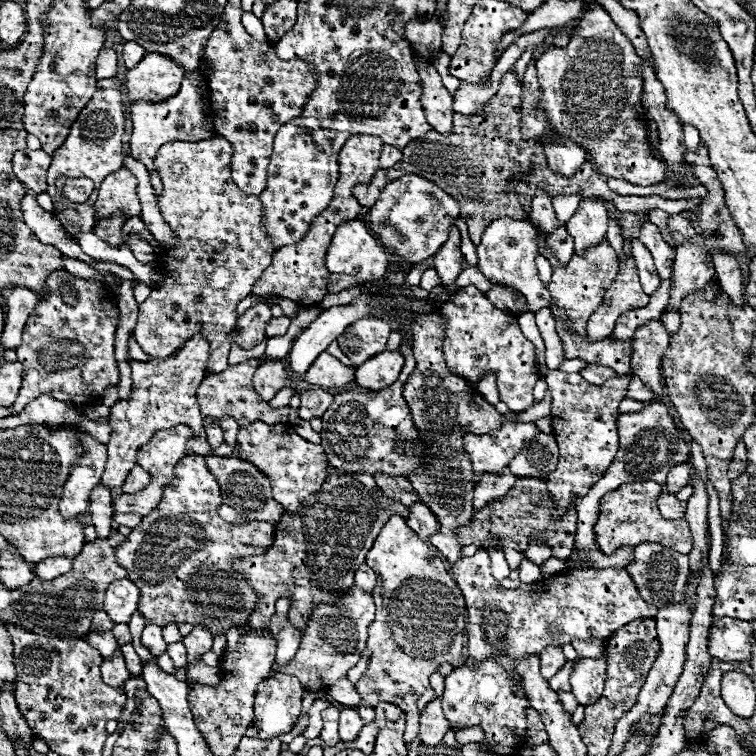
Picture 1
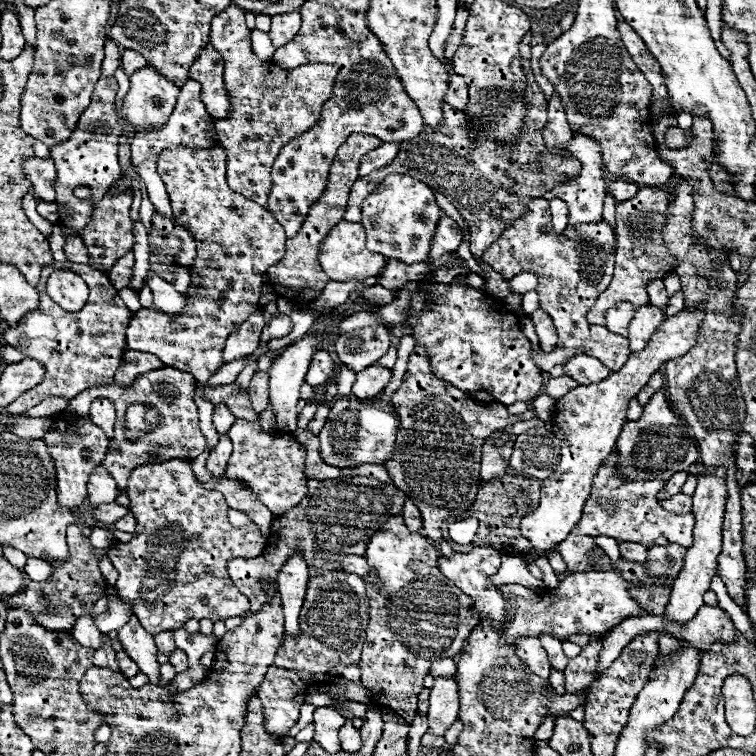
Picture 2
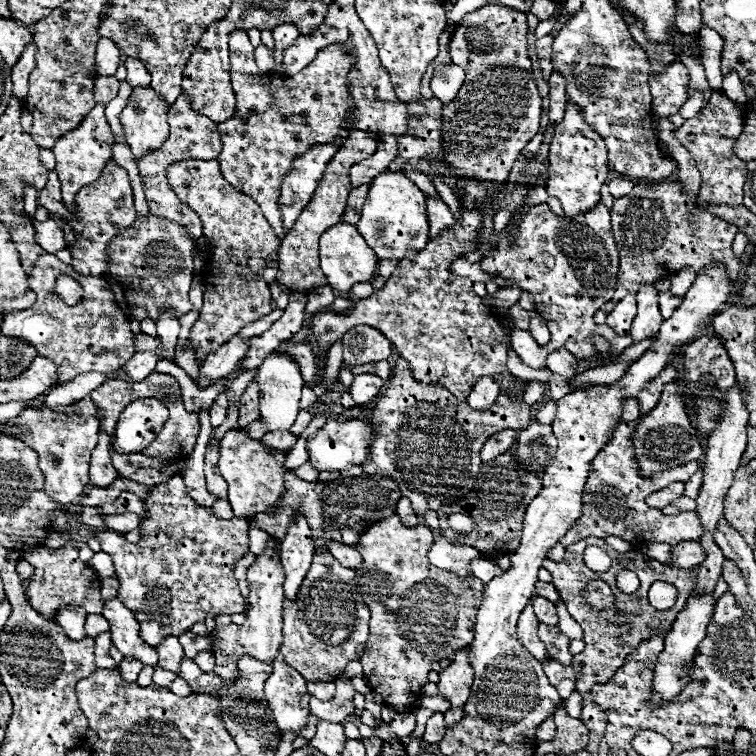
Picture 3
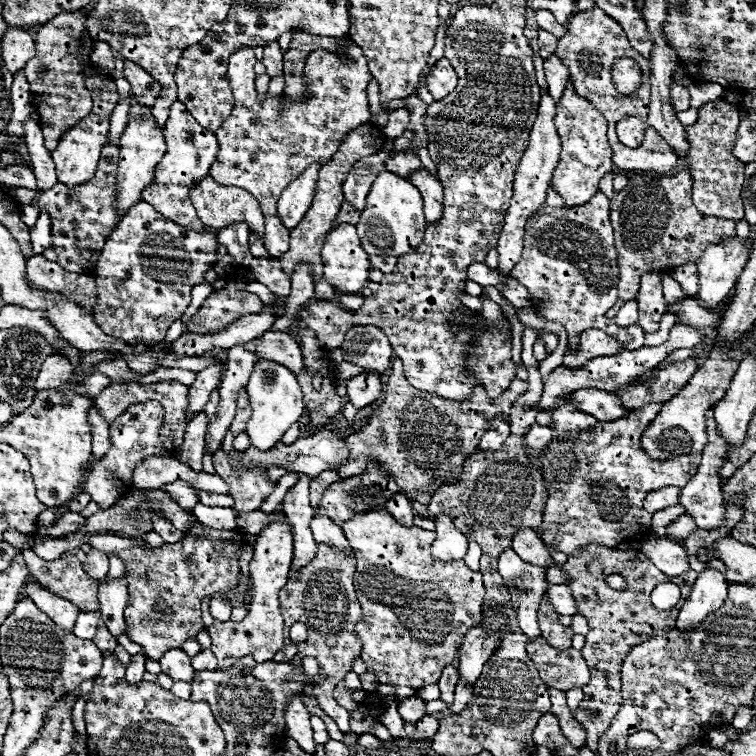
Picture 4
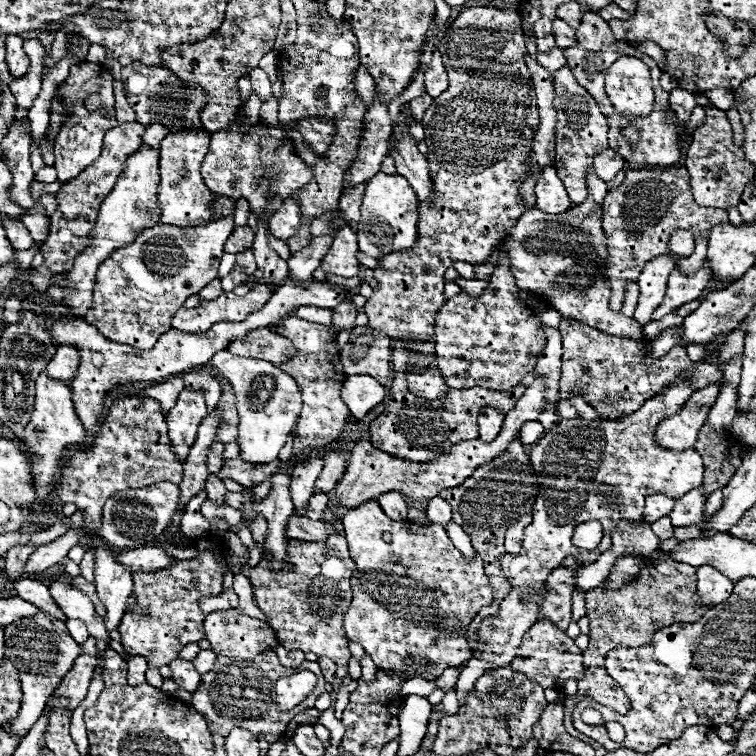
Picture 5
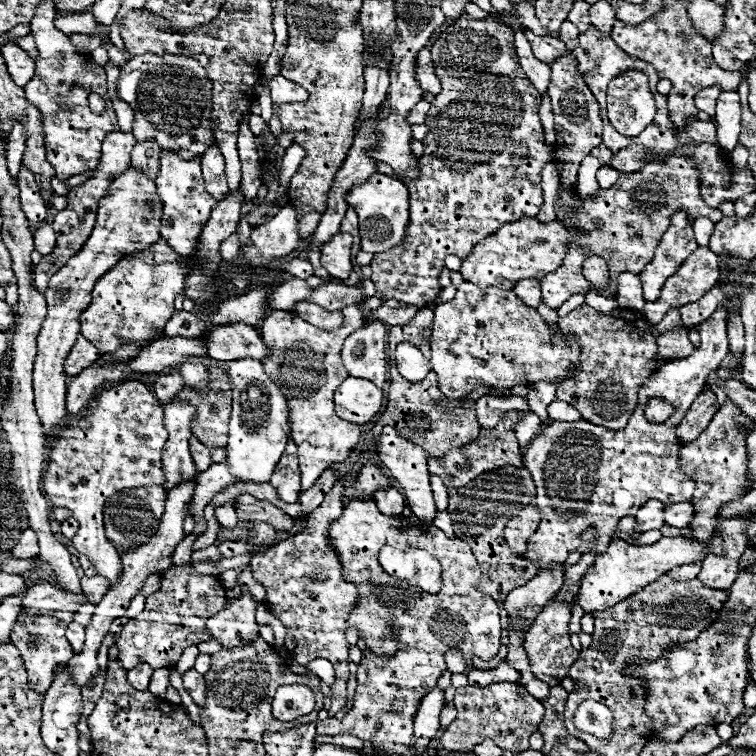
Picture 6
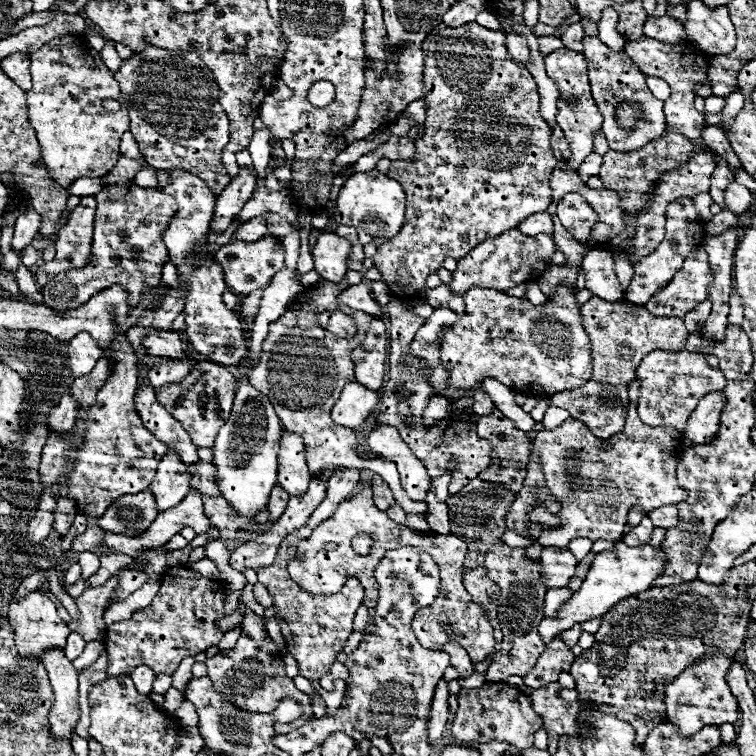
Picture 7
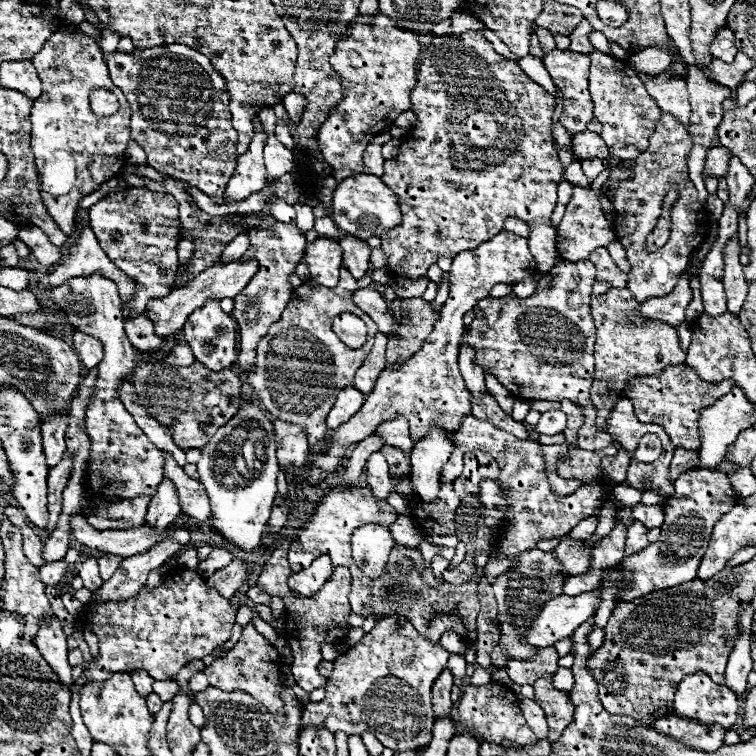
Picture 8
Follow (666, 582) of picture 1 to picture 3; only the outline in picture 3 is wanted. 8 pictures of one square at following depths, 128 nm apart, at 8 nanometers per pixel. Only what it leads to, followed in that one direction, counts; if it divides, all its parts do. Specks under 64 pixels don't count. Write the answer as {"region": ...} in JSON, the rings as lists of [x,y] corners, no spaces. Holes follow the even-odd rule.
{"region":[[[698,540],[680,542],[672,548],[674,568],[694,568],[698,562],[702,562],[702,544]]]}

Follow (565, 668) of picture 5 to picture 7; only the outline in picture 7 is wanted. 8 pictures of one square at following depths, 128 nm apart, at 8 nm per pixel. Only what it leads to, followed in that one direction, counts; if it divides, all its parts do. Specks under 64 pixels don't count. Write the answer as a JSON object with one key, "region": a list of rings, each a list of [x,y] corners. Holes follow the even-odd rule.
{"region":[[[562,588],[562,590],[548,590],[546,592],[546,604],[544,604],[544,614],[548,618],[552,618],[556,614],[556,610],[562,606],[562,602],[566,602],[574,592],[570,588]],[[556,638],[554,642],[546,644],[546,650],[538,658],[536,666],[522,676],[524,686],[542,688],[542,686],[548,686],[550,682],[556,682],[558,674],[562,672],[562,664],[572,662],[572,658],[574,658],[572,650],[560,638]]]}

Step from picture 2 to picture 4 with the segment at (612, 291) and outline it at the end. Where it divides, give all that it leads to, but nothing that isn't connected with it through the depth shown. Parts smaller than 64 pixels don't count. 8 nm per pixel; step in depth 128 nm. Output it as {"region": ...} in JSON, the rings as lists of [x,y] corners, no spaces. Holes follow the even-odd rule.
{"region":[[[688,169],[656,180],[634,174],[626,188],[616,192],[610,200],[610,222],[614,228],[614,242],[618,250],[618,300],[606,318],[614,318],[624,302],[638,294],[640,276],[646,272],[660,272],[688,262],[696,262],[710,244],[724,236],[734,236],[734,220],[706,216],[692,204],[692,178]]]}

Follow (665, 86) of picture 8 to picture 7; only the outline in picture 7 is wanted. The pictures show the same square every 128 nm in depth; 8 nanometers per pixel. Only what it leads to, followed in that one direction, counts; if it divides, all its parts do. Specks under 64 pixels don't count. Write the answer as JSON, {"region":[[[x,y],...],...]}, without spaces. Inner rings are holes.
{"region":[[[642,36],[642,40],[638,40],[638,42],[626,40],[626,54],[636,62],[636,66],[646,76],[658,76],[658,78],[666,80],[668,86],[672,88],[670,98],[664,100],[666,124],[672,130],[682,132],[690,140],[698,140],[702,136],[702,128],[706,126],[706,120],[704,120],[704,114],[694,108],[692,88],[696,84],[710,84],[710,80],[708,80],[708,62],[706,62],[704,54],[694,44],[688,44],[688,42],[676,44],[676,46],[666,46],[658,40],[646,38],[646,36]]]}

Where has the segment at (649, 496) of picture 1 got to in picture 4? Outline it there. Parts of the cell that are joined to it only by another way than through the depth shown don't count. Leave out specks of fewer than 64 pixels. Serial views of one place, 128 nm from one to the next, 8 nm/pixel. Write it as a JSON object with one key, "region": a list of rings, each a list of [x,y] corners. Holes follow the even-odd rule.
{"region":[[[648,404],[628,412],[614,422],[598,422],[594,428],[578,436],[554,436],[552,442],[540,452],[538,464],[546,478],[546,504],[542,524],[536,528],[538,538],[546,548],[574,554],[590,542],[616,548],[622,540],[646,536],[650,532],[650,514],[642,508],[648,492],[662,486],[686,486],[694,478],[700,454],[654,460],[642,446],[640,438],[646,426],[658,416],[662,404]],[[616,486],[616,488],[594,488]],[[682,515],[678,520],[670,526],[667,526],[666,536],[673,542],[679,543],[680,540],[685,540],[692,532],[696,531],[698,526],[693,518],[688,515]]]}

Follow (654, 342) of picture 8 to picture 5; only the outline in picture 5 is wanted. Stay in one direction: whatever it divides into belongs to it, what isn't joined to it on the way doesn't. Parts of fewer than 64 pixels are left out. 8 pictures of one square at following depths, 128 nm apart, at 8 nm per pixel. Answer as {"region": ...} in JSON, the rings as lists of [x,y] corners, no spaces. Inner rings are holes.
{"region":[[[562,320],[560,332],[562,332],[562,376],[560,376],[562,398],[574,398],[574,396],[586,398],[586,402],[590,402],[590,406],[594,406],[594,410],[598,410],[598,416],[602,420],[618,420],[618,418],[624,418],[626,414],[632,414],[634,410],[638,410],[638,406],[642,406],[642,402],[646,402],[648,398],[658,394],[668,382],[674,382],[680,374],[686,374],[686,380],[690,384],[694,384],[696,388],[712,386],[712,384],[722,388],[726,384],[724,372],[716,364],[706,362],[706,364],[692,368],[692,362],[690,362],[684,346],[674,346],[670,350],[670,354],[666,354],[666,358],[652,358],[643,350],[638,352],[638,342],[642,342],[642,339],[616,337],[606,334],[602,330],[590,330],[590,326],[582,326],[582,322]]]}

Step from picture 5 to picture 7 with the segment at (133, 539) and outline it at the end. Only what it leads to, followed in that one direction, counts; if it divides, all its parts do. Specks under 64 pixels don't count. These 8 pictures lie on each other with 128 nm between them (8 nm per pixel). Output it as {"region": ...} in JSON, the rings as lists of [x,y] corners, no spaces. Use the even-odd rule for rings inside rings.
{"region":[[[146,492],[126,494],[118,498],[102,518],[98,518],[98,526],[102,530],[112,530],[126,536],[142,534],[158,516],[154,496]]]}

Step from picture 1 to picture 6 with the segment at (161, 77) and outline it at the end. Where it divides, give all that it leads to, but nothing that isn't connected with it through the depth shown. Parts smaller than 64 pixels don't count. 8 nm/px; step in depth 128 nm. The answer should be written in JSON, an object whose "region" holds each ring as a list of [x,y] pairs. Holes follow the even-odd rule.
{"region":[[[128,168],[124,174],[120,174],[116,180],[112,180],[112,184],[108,186],[104,198],[98,204],[98,218],[96,218],[96,226],[88,238],[88,242],[82,246],[82,250],[70,258],[66,262],[64,268],[60,268],[52,278],[50,284],[44,292],[44,298],[48,302],[48,316],[42,324],[42,330],[38,334],[38,356],[34,362],[34,394],[36,394],[36,412],[42,420],[44,432],[46,436],[50,436],[50,432],[58,430],[64,426],[68,412],[66,412],[66,374],[64,374],[64,360],[66,354],[72,350],[80,328],[78,328],[78,318],[80,314],[86,310],[86,306],[90,304],[90,296],[92,296],[92,288],[96,286],[96,282],[102,278],[102,274],[106,274],[106,270],[110,270],[110,266],[116,266],[118,260],[122,260],[122,256],[126,254],[136,254],[138,250],[146,250],[146,246],[152,246],[154,242],[160,240],[160,220],[162,220],[162,200],[156,194],[156,186],[152,180],[148,180],[138,168]]]}

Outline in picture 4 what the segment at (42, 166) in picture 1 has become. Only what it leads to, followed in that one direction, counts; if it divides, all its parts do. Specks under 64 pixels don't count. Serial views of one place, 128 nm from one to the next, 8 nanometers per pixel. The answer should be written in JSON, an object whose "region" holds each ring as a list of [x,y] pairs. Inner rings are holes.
{"region":[[[108,140],[108,144],[102,148],[102,158],[98,164],[98,170],[94,172],[94,178],[82,186],[66,188],[60,182],[52,186],[50,190],[42,190],[38,194],[38,206],[40,210],[46,210],[52,218],[52,234],[54,234],[54,252],[58,254],[56,262],[70,272],[84,274],[90,268],[94,268],[102,246],[112,230],[112,224],[118,220],[114,212],[114,192],[116,192],[116,168],[118,168],[118,152],[120,146]],[[86,200],[86,204],[84,204]],[[78,234],[78,240],[76,240]],[[74,236],[74,238],[70,238]]]}

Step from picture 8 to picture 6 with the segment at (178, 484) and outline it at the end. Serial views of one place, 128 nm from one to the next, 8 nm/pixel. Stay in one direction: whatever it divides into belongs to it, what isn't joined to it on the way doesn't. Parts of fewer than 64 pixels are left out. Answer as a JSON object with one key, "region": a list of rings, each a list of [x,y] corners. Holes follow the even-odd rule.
{"region":[[[234,502],[234,510],[240,522],[268,522],[276,530],[290,530],[294,526],[294,518],[284,514],[270,502],[256,502],[256,504]]]}

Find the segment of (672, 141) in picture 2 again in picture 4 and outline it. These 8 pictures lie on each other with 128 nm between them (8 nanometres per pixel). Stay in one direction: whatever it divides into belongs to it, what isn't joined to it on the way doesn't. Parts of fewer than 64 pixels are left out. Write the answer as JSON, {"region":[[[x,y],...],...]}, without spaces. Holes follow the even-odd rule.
{"region":[[[714,100],[708,102],[698,110],[698,122],[688,126],[688,156],[686,164],[692,174],[692,200],[694,206],[702,214],[710,216],[722,216],[728,220],[742,220],[744,218],[744,206],[740,198],[742,182],[744,182],[744,168],[746,164],[738,162],[734,158],[734,142],[736,142],[736,128],[740,124],[740,114],[734,106],[730,106],[726,100]]]}

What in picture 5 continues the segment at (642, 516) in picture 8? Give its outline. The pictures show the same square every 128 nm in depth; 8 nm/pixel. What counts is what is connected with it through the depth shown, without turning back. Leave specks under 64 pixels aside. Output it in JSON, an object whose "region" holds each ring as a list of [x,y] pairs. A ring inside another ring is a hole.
{"region":[[[702,488],[690,490],[688,494],[684,494],[680,500],[676,500],[674,510],[670,512],[670,520],[672,526],[690,526],[702,520],[702,510],[704,510],[704,496],[702,496]]]}

